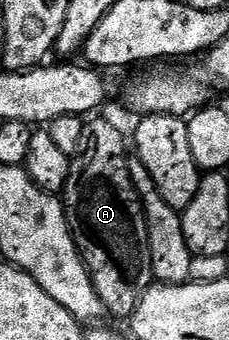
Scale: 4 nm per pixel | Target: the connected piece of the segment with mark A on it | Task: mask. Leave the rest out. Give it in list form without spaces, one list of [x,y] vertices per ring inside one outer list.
[[[92,120],[80,132],[80,145],[68,169],[68,184],[62,193],[64,212],[68,216],[68,228],[84,259],[84,269],[90,274],[98,298],[110,317],[130,318],[136,312],[138,302],[147,294],[154,283],[150,242],[148,241],[148,215],[140,201],[140,191],[130,174],[130,148],[124,145],[124,136],[108,120]]]

